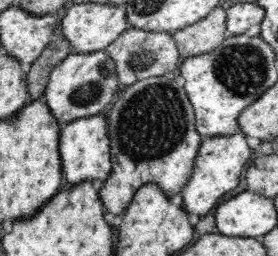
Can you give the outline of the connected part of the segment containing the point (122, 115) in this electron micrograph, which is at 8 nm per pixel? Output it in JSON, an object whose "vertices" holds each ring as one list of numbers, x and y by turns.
{"vertices":[[173,75,153,76,128,86,108,109,106,117,112,168,107,180,99,187,105,212,111,212,120,219,133,196,147,182,154,182,168,198,184,190,185,184,193,174,195,158,201,145,201,135,197,132,194,108,185,87,178,84]]}

